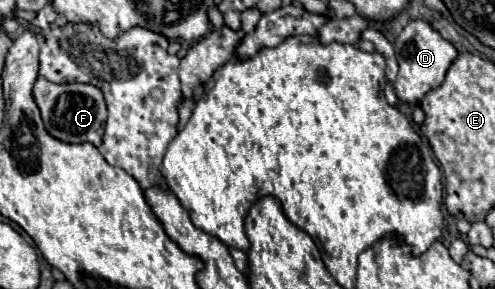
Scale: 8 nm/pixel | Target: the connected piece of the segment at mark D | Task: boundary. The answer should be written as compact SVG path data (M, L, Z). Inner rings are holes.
M424 20L408 22L406 28L400 32L400 36L396 38L394 50L396 50L396 58L398 58L398 66L400 66L398 78L394 82L394 90L396 90L398 98L408 104L416 104L418 100L422 100L422 96L428 90L438 88L444 82L444 76L446 76L448 68L452 66L452 62L458 58L456 46L452 42L444 40L440 36L440 32L434 30Z

